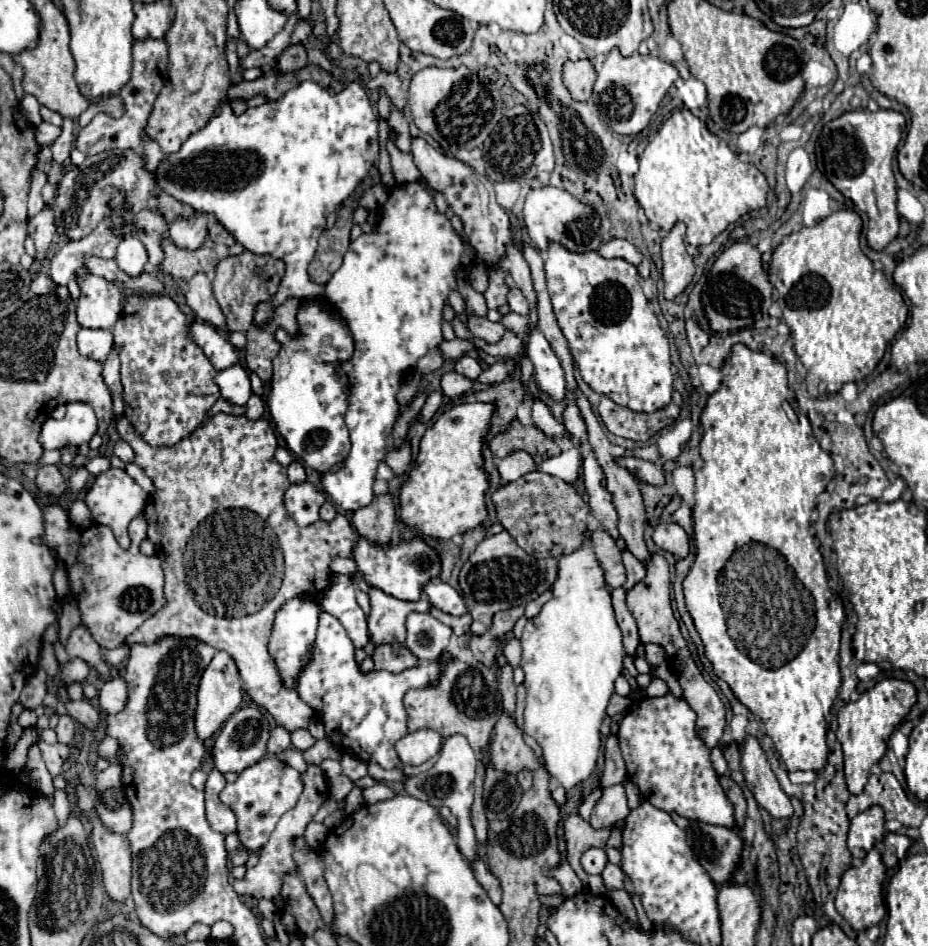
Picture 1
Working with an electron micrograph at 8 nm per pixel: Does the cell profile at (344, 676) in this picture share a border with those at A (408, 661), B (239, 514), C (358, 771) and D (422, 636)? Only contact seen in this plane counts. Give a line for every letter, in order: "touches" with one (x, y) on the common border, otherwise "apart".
A: touches (397, 672)
B: touches (306, 703)
C: touches (356, 756)
D: touches (429, 661)

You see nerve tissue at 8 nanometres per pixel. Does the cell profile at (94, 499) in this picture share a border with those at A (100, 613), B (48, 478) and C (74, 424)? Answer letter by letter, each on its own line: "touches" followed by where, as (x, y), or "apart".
A: touches (127, 531)
B: apart
C: apart

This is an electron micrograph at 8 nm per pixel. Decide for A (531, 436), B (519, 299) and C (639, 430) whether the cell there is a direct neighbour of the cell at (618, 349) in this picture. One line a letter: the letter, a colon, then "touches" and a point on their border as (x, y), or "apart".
A: apart
B: apart
C: touches (637, 410)

